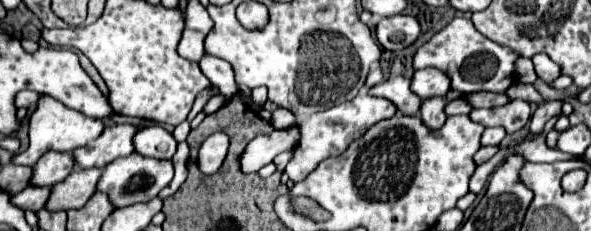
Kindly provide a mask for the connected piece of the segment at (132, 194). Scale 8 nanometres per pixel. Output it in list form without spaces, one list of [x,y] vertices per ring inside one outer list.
[[[130,154],[126,158],[118,158],[110,162],[102,170],[102,180],[98,180],[98,192],[106,192],[114,208],[124,208],[136,202],[148,202],[164,186],[168,186],[172,176],[174,176],[174,168],[170,160],[156,160],[156,158],[144,158],[140,154]]]

